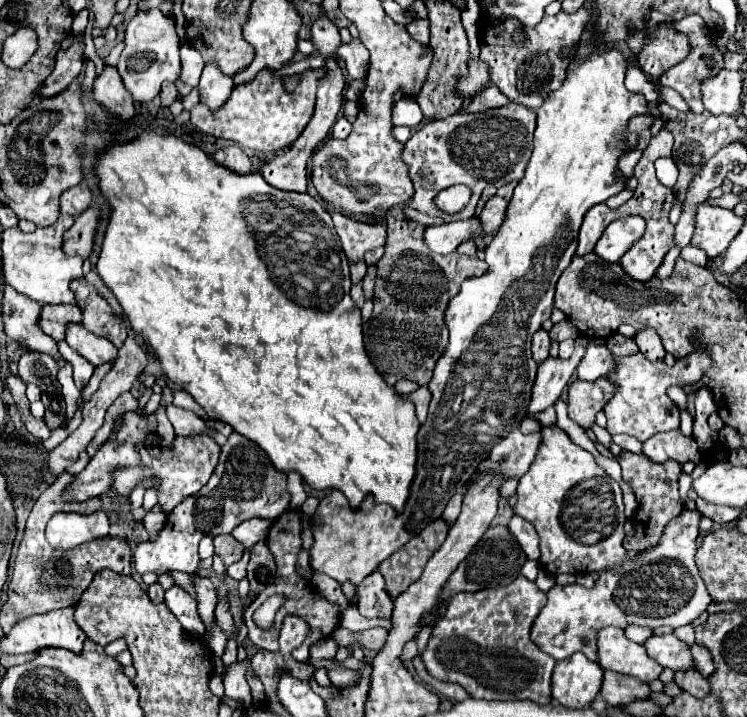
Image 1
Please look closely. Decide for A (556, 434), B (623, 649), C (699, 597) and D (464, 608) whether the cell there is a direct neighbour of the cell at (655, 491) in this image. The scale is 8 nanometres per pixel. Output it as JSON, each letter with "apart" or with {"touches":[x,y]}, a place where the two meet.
{"A":{"touches":[623,544]},"B":"apart","C":{"touches":[663,532]},"D":"apart"}

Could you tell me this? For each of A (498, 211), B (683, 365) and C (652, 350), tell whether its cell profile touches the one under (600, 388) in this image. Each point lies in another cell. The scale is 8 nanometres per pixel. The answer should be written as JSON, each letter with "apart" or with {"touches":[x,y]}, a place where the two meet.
{"A":"apart","B":{"touches":[613,391]},"C":"apart"}

